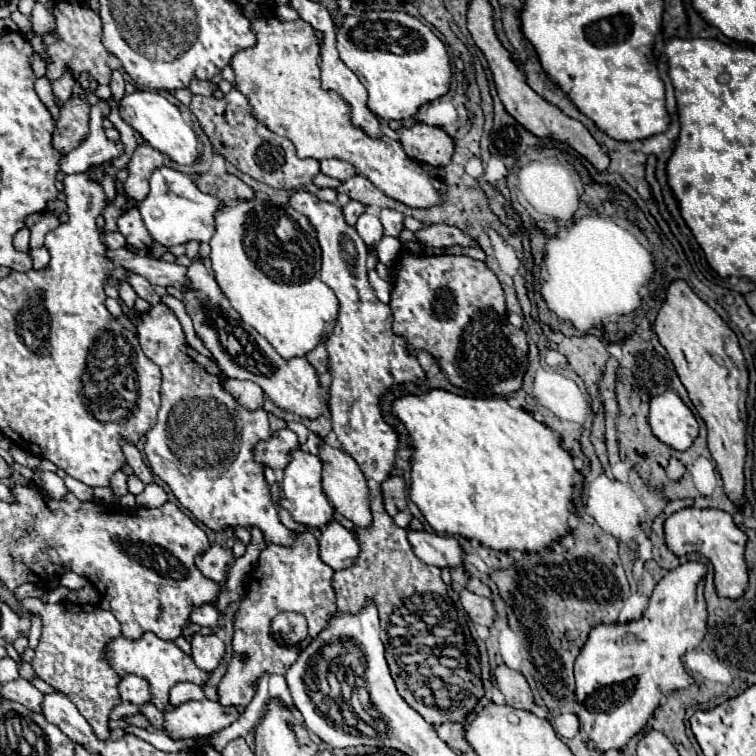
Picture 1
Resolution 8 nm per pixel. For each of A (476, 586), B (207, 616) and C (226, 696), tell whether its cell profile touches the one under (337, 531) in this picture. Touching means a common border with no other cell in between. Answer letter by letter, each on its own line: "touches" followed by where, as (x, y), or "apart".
A: apart
B: apart
C: touches (321, 559)

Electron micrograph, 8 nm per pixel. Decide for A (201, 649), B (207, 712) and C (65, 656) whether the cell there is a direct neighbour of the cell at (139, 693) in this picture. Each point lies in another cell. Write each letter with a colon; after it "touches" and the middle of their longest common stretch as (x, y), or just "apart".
A: apart
B: apart
C: touches (117, 689)

